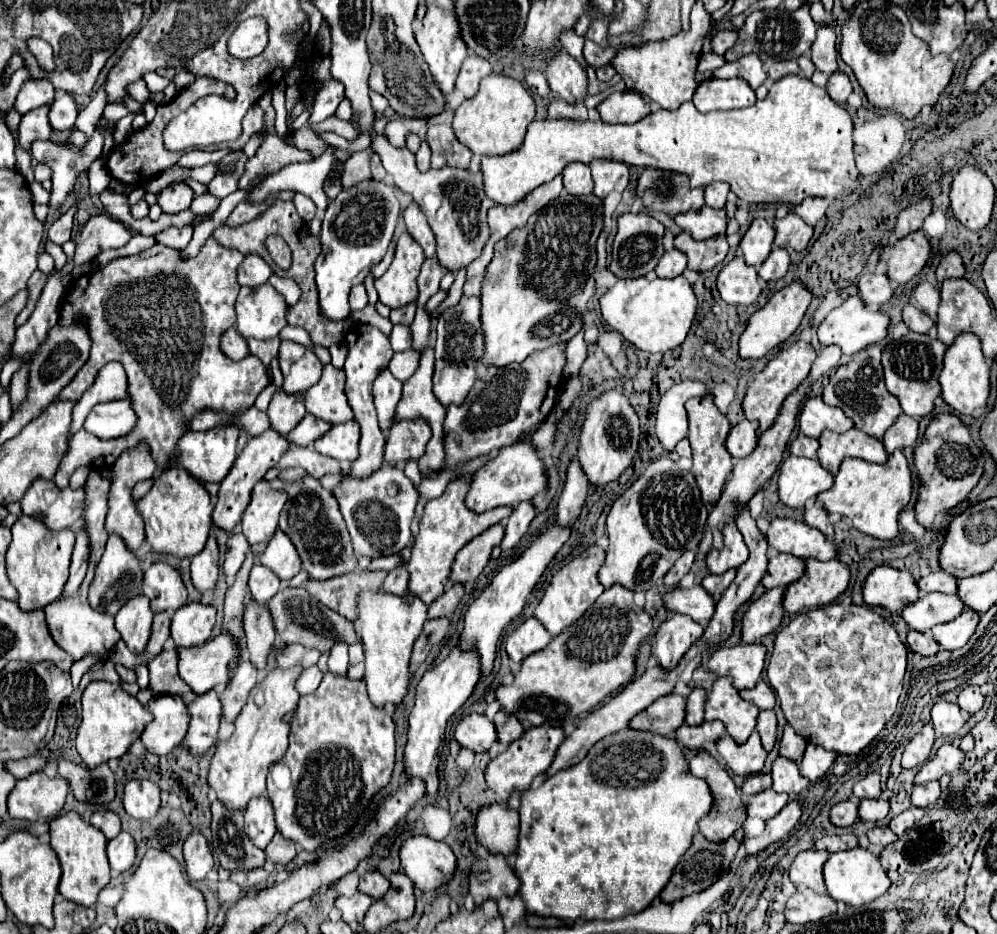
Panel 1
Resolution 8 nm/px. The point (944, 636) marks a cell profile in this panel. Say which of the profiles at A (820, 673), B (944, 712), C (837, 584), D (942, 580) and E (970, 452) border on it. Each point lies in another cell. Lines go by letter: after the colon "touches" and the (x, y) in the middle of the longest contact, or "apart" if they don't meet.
A: apart
B: apart
C: apart
D: apart
E: apart

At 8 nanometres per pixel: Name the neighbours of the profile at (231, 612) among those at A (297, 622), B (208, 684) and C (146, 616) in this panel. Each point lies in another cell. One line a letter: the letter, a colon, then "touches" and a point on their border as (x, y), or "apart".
A: apart
B: touches (231, 634)
C: apart

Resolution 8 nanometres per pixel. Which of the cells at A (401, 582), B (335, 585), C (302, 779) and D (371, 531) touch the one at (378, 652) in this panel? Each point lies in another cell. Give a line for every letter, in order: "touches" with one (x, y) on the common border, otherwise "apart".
A: touches (394, 595)
B: touches (357, 601)
C: touches (368, 696)
D: apart

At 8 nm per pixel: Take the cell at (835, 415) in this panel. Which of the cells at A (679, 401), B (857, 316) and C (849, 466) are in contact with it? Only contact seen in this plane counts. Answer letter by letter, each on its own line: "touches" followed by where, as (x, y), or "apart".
A: apart
B: apart
C: apart

